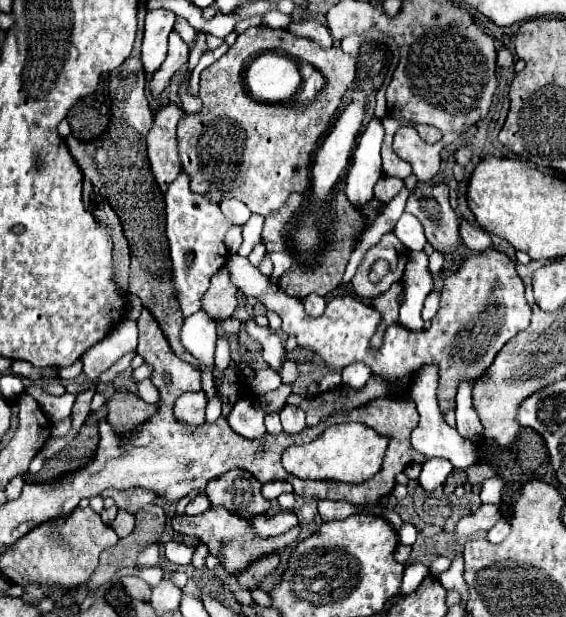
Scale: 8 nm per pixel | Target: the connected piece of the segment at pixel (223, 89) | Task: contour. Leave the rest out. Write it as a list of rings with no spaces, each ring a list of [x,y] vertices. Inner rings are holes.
[[[265,26],[249,28],[243,34],[239,34],[237,42],[223,54],[217,62],[207,66],[201,72],[201,100],[203,100],[203,110],[195,116],[183,116],[177,128],[177,148],[179,148],[179,158],[181,158],[181,168],[191,180],[191,190],[205,196],[207,200],[219,204],[221,198],[237,198],[253,214],[259,214],[267,218],[275,210],[279,210],[287,196],[291,192],[305,192],[309,186],[309,172],[311,172],[311,162],[315,156],[315,150],[321,142],[321,136],[329,132],[331,118],[341,104],[343,94],[357,82],[357,68],[351,62],[349,56],[343,54],[341,48],[331,48],[323,50],[317,46],[317,42],[309,38],[297,38],[289,30],[273,30]],[[271,50],[271,52],[285,52],[289,56],[297,56],[299,60],[305,60],[313,66],[317,66],[325,78],[325,94],[321,94],[319,102],[309,108],[297,108],[297,106],[287,106],[287,110],[275,110],[277,106],[265,106],[257,100],[253,100],[249,94],[245,94],[243,86],[243,70],[247,60],[253,56]]]

